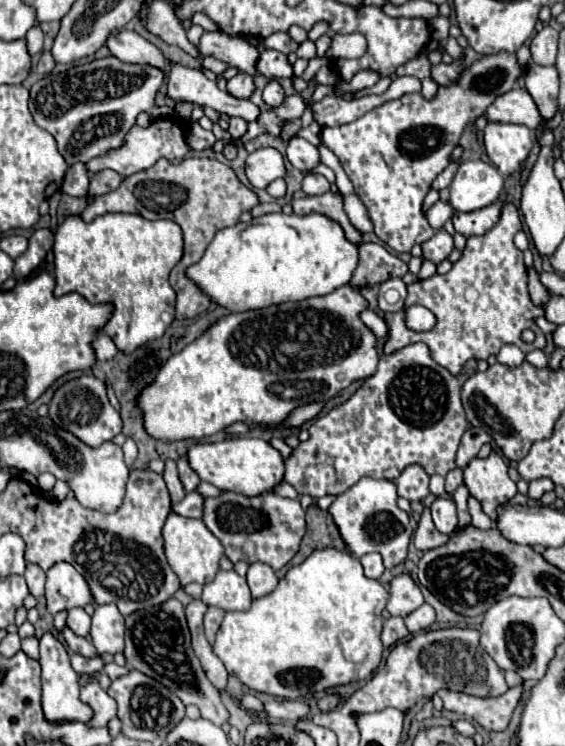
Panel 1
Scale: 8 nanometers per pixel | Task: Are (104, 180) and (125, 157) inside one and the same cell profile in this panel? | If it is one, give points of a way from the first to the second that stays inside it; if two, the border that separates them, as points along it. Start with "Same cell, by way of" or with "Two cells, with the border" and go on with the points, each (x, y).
Two cells, with the border (91, 175), (98, 173), (99, 171), (102, 171), (102, 168), (107, 168), (117, 171), (117, 173), (120, 173), (124, 178)

